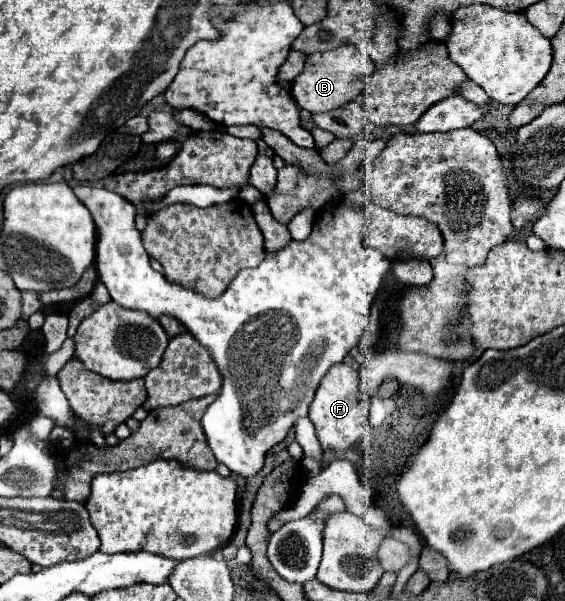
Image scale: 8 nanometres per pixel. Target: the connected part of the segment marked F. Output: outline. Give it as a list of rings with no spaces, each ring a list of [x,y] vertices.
[[[339,363],[329,369],[329,373],[323,377],[323,381],[315,393],[313,403],[309,405],[309,419],[315,425],[317,439],[319,439],[323,451],[351,449],[365,435],[367,413],[369,413],[369,395],[359,389],[357,371],[345,363]]]

